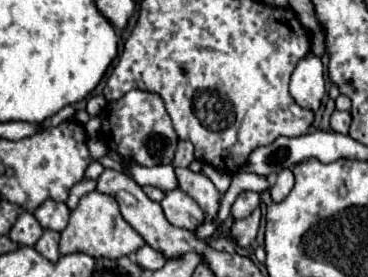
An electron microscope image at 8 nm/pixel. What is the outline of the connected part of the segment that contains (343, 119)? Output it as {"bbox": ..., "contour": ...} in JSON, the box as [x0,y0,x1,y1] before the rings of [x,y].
{"bbox":[331,110,351,134],"contour":[[[335,110],[331,114],[331,130],[339,132],[339,134],[347,134],[349,132],[349,124],[351,124],[351,114],[349,112],[339,112]]]}

